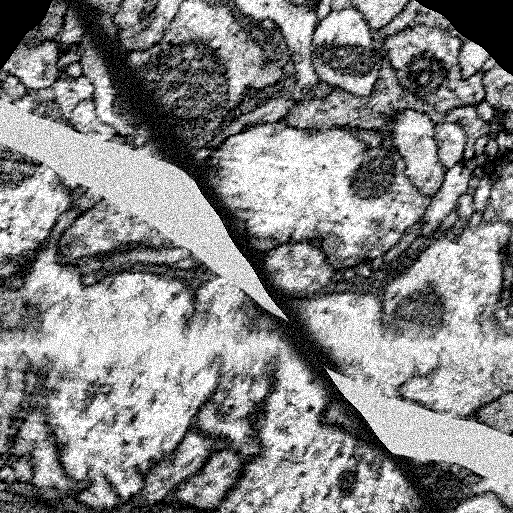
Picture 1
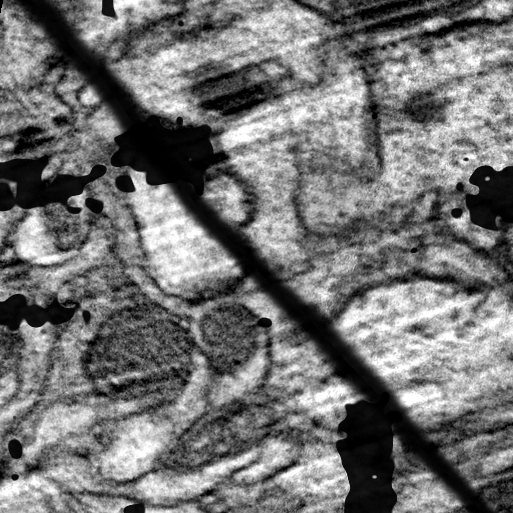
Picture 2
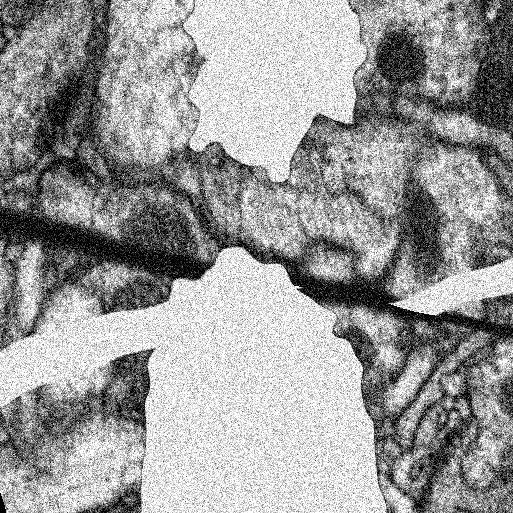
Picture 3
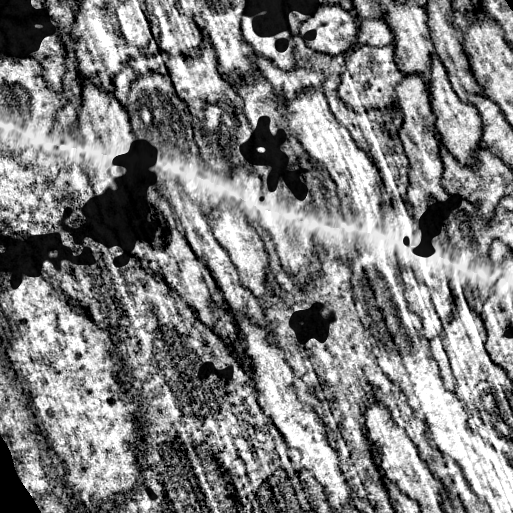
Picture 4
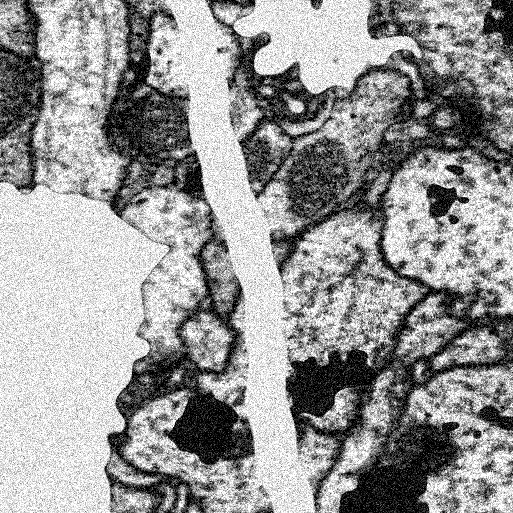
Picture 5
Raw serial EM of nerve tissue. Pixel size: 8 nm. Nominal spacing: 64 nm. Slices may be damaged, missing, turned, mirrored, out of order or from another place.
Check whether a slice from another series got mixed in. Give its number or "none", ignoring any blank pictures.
4

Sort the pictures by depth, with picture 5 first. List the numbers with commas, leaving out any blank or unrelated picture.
5, 3, 2, 1

